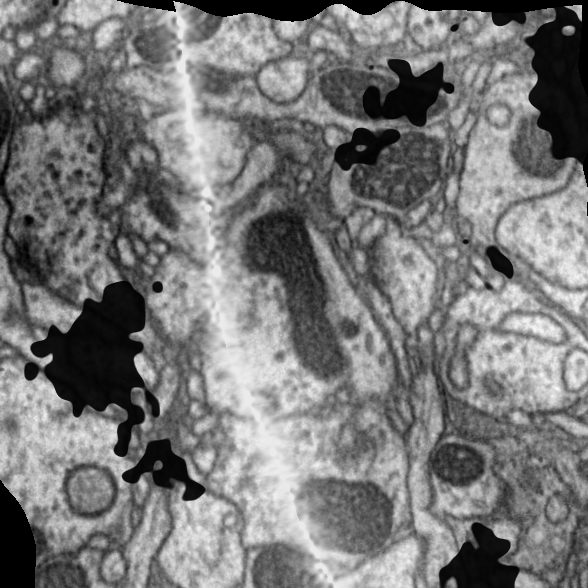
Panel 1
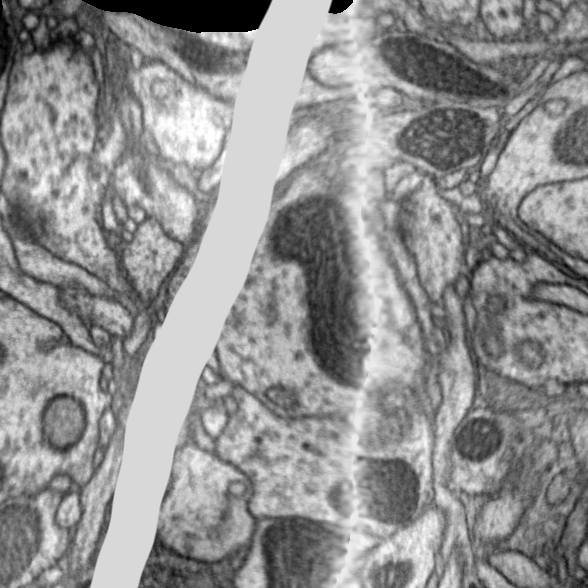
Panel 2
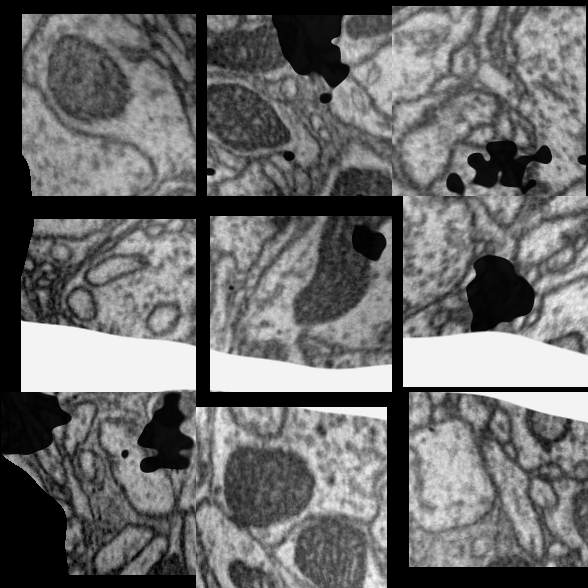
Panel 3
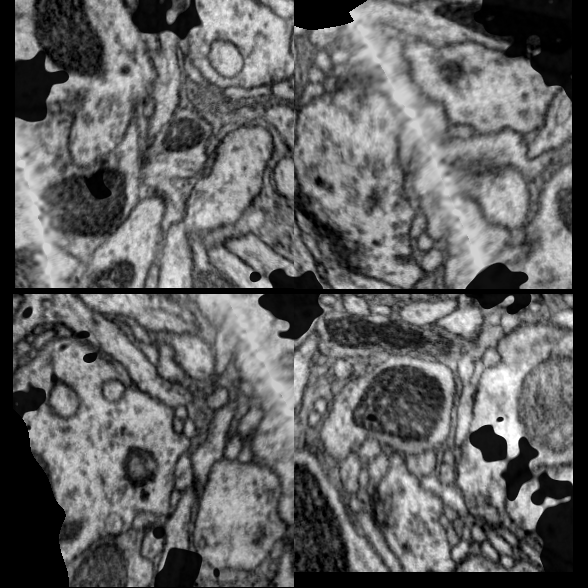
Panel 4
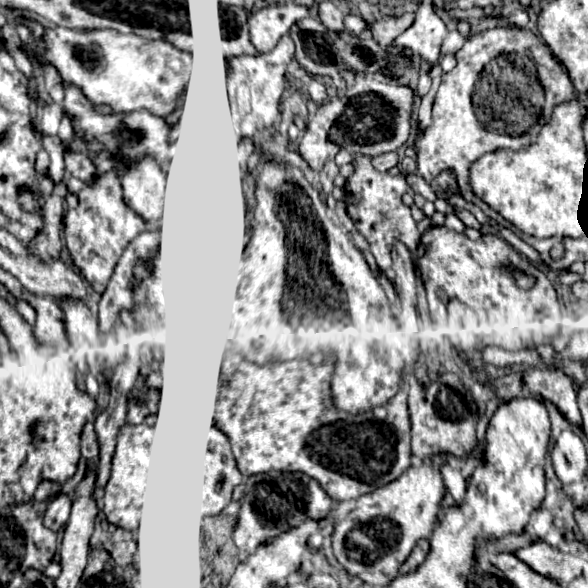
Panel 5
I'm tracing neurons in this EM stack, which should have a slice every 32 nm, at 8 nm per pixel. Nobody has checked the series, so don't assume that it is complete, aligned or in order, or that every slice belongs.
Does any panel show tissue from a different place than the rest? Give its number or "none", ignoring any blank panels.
none

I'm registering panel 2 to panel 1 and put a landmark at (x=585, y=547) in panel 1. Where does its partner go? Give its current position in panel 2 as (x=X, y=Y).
(x=576, y=532)

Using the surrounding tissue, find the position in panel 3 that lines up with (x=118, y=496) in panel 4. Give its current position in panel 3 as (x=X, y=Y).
(x=574, y=446)

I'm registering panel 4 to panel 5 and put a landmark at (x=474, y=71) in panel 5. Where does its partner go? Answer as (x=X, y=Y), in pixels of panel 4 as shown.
(x=520, y=370)

